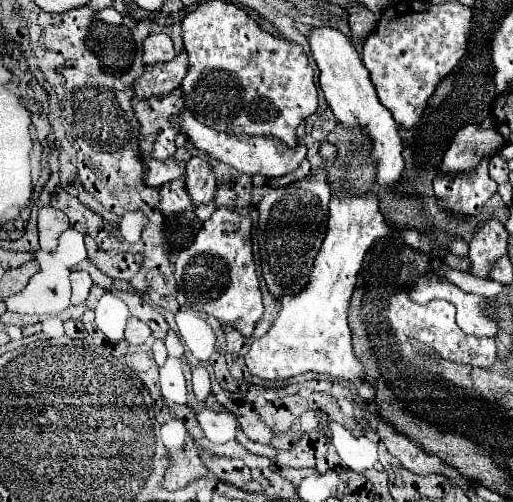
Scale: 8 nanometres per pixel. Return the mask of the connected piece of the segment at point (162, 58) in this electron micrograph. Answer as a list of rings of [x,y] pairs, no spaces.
[[[149,34],[143,40],[143,62],[155,64],[155,62],[167,62],[175,58],[173,42],[167,34]]]

